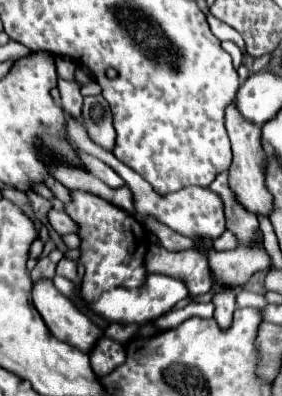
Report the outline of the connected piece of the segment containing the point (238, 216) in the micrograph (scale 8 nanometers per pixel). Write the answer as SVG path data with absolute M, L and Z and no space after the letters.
M227 172L219 174L213 184L209 186L215 194L221 196L223 208L225 208L225 220L227 230L235 234L239 246L257 246L263 248L263 242L259 238L259 220L255 214L249 214L233 196L233 192L227 186Z

